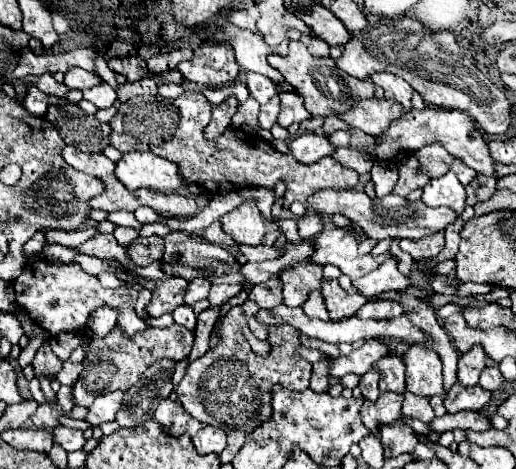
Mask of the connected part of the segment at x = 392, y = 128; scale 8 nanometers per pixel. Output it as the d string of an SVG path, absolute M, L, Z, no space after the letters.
M411 108L409 112L399 116L399 120L391 122L387 130L383 130L379 136L375 136L375 142L377 142L377 146L369 154L373 160L393 160L401 152L411 152L411 150L415 152L415 150L421 150L423 146L437 142L451 156L461 158L469 168L477 170L479 174L485 174L485 176L493 174L493 158L489 156L487 142L465 112L443 110L443 108L425 108L425 110Z

